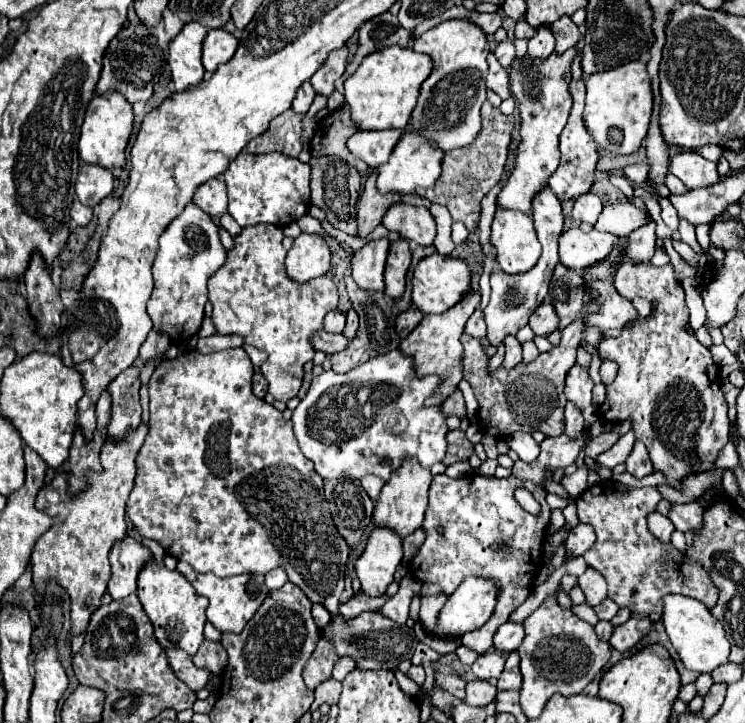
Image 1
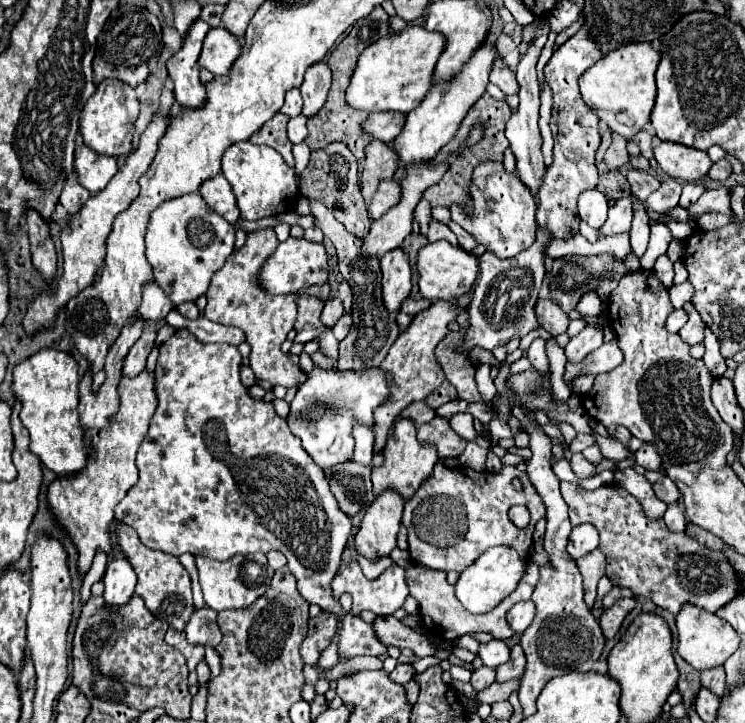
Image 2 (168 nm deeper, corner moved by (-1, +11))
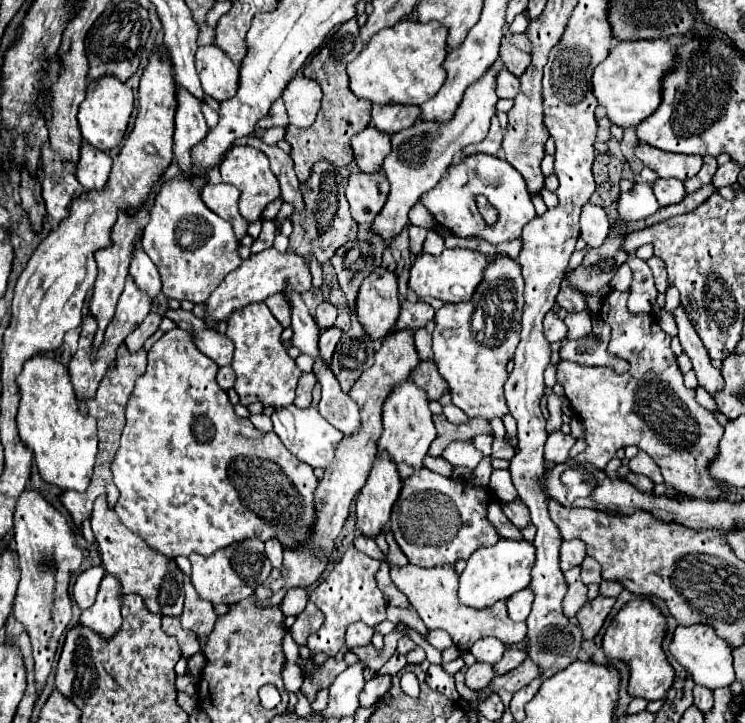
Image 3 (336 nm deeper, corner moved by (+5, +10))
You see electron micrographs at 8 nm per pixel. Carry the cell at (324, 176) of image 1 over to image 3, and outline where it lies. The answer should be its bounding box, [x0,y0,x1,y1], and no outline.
[287,161,357,265]

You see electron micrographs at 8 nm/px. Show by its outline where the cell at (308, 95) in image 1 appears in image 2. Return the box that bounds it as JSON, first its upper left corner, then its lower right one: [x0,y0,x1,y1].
[281,88,303,118]

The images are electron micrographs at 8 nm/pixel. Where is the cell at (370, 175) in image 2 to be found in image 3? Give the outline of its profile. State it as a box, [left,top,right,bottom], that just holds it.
[351,123,391,173]

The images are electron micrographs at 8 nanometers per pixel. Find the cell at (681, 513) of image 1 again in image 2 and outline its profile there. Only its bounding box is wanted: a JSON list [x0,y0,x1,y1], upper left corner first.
[653,478,681,504]

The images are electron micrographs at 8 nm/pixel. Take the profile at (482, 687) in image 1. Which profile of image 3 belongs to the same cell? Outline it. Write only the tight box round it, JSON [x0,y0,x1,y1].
[465,663,495,691]

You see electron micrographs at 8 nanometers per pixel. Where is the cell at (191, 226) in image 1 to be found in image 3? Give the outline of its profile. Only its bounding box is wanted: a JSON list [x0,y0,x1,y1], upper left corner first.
[141,173,241,303]

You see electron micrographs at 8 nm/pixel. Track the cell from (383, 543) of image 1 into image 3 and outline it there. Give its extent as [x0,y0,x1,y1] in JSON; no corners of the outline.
[357,453,401,537]

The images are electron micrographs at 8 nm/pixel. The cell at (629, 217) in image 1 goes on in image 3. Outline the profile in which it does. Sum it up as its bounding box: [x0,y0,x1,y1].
[653,179,687,207]

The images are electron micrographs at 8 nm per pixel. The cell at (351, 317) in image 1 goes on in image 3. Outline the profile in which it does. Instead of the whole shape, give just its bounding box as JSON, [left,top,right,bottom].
[319,327,341,363]

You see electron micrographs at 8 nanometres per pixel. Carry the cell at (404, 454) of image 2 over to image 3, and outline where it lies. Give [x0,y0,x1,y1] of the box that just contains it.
[379,381,437,479]

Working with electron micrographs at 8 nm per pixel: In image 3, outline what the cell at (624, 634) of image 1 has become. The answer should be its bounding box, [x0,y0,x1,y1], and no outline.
[575,595,615,639]

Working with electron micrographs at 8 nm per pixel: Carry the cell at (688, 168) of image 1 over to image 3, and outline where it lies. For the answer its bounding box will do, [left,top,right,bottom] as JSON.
[635,143,703,179]

